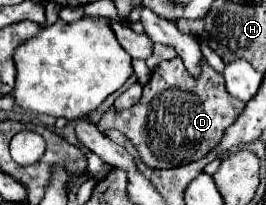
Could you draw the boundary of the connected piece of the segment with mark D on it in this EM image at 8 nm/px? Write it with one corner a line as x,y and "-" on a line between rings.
179,56
161,62
153,74
137,106
121,112
109,110
97,124
101,132
109,128
123,132
135,144
141,160
151,168
175,168
203,158
221,142
225,130
245,108
245,102
227,94
223,76
207,62
203,62
203,74
199,78
187,74

